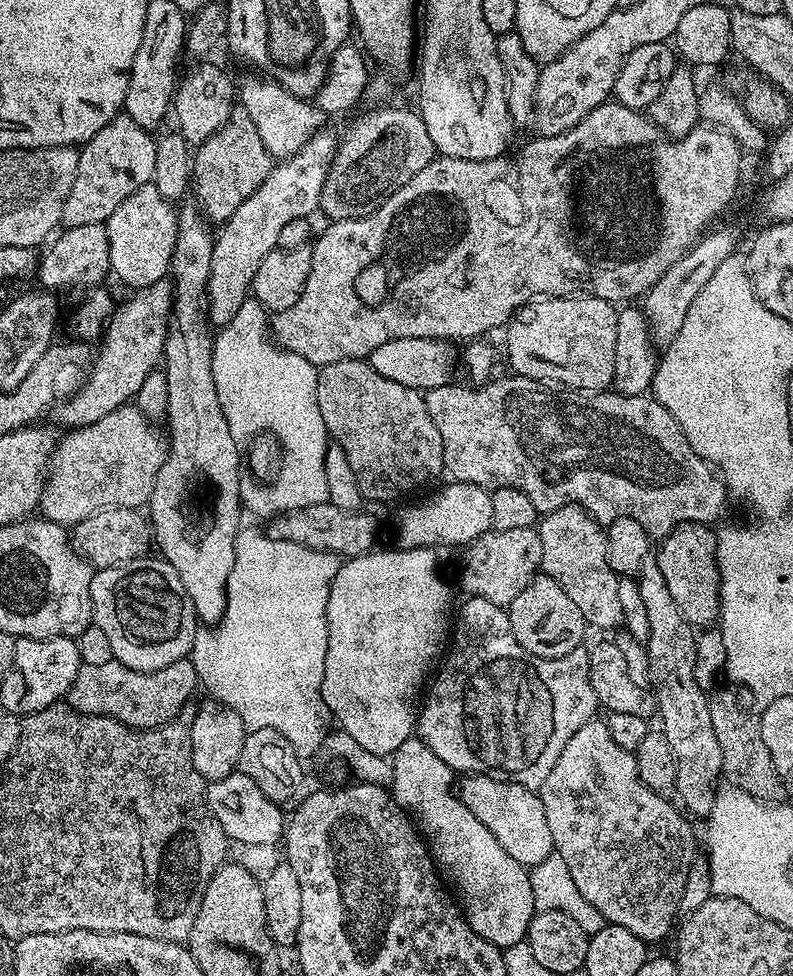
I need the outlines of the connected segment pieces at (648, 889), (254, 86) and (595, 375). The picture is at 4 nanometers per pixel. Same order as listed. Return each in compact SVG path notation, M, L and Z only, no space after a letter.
M593 718L574 730L574 738L558 754L558 762L554 762L554 770L541 782L538 795L546 810L555 855L566 862L566 870L570 870L570 878L574 878L582 898L607 923L630 930L639 940L664 940L668 931L670 936L680 916L682 890L686 890L690 866L698 859L696 836L688 825L689 817L666 802L666 798L658 798L640 780L635 755L614 742L603 719Z
M256 74L248 75L252 76L239 81L238 104L239 107L250 110L250 118L258 130L258 138L262 138L262 146L266 146L266 150L277 161L298 154L298 150L302 150L302 146L306 146L306 142L325 127L325 112L307 99L291 96L273 80L261 78Z
M583 294L549 296L523 304L512 315L503 333L504 344L508 347L508 364L512 367L509 369L517 376L553 385L565 384L565 389L585 394L609 391L614 378L614 350L618 339L617 311L613 301Z

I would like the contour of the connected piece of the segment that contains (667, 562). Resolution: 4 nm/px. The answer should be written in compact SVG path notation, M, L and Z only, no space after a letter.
M686 522L677 524L660 544L660 553L654 556L656 565L666 578L678 610L693 626L712 626L720 614L720 571L716 561L716 532L707 524Z

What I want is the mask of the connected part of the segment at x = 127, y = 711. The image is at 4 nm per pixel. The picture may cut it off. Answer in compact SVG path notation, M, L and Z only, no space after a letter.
M113 659L102 662L102 666L81 664L66 700L80 712L109 716L131 728L157 728L180 713L182 706L193 699L195 688L198 681L191 659L170 662L170 666L153 672L130 670Z

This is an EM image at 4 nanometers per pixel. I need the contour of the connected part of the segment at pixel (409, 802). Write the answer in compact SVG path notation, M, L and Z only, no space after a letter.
M413 736L402 742L392 755L393 780L390 785L393 800L408 813L413 824L428 845L432 854L432 863L440 873L443 883L450 889L451 895L458 901L464 914L464 921L486 942L498 946L502 950L512 950L515 944L523 945L528 935L528 927L538 909L534 902L534 890L530 890L529 869L519 864L502 846L498 846L498 838L470 814L470 810L454 791L454 773L430 746L422 743L419 737Z

